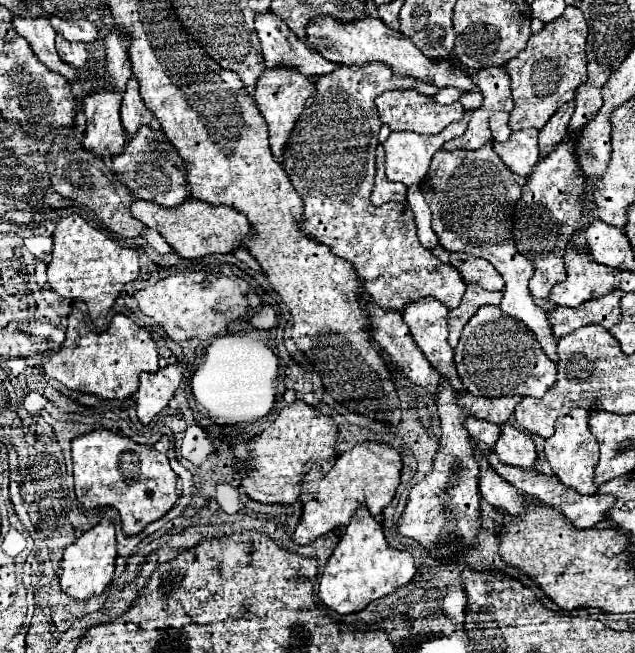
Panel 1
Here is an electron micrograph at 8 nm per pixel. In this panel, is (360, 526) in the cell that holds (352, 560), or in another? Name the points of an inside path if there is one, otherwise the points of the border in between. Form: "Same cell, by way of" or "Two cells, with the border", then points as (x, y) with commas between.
Same cell, by way of (354, 559)

